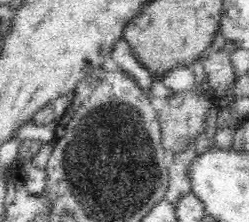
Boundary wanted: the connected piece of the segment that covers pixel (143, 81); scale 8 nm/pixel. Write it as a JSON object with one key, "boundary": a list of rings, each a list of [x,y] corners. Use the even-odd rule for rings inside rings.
{"boundary":[[[123,37],[114,45],[109,63],[127,71],[135,79],[137,84],[146,93],[149,93],[151,83],[154,80],[152,74],[134,57],[130,44]]]}

